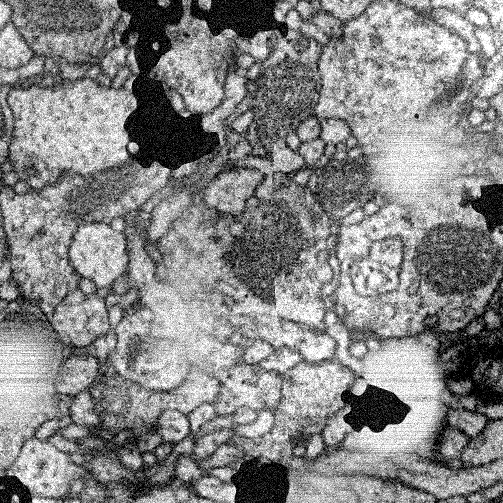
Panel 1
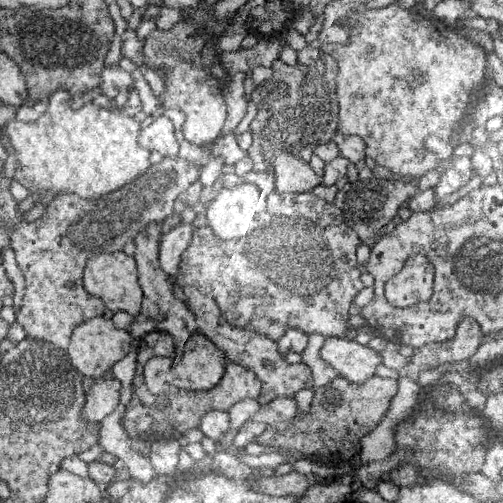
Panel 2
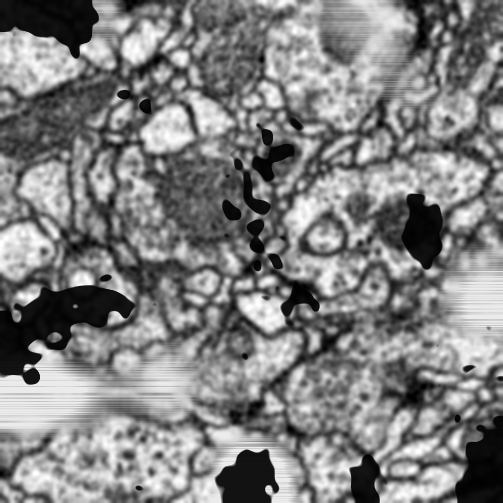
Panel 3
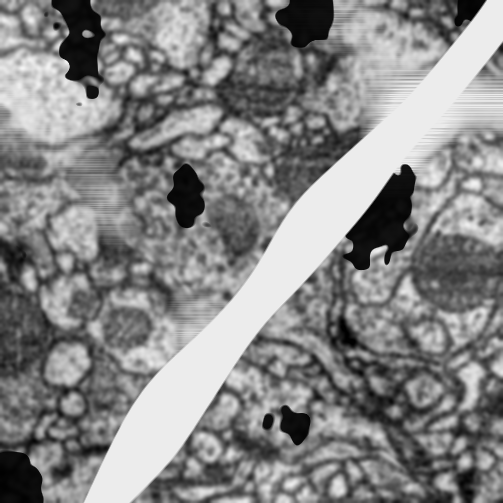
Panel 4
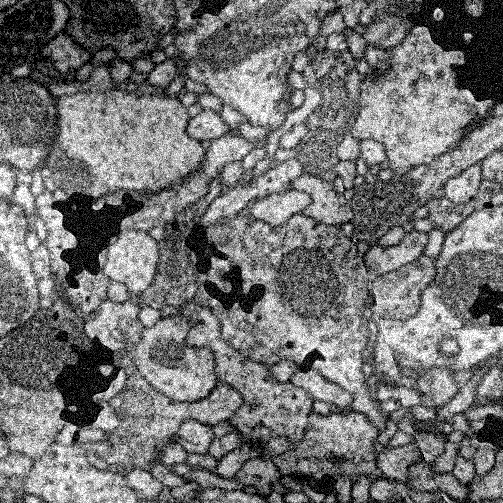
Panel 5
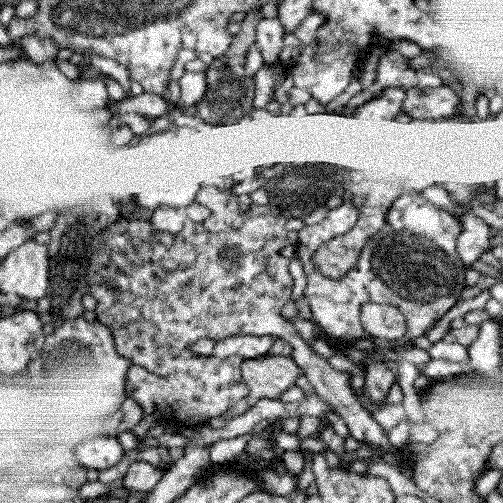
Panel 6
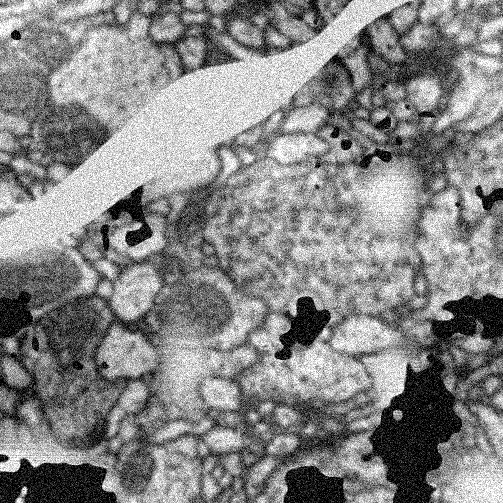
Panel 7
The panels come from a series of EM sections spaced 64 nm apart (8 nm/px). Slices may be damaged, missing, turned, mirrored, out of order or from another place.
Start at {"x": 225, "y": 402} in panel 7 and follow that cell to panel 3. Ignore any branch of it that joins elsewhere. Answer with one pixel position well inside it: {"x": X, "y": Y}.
{"x": 127, "y": 363}

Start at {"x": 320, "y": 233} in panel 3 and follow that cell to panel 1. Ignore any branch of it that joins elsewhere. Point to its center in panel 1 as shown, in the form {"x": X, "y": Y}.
{"x": 377, "y": 275}

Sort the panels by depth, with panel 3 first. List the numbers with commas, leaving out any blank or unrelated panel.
3, 2, 1, 5, 4, 6, 7

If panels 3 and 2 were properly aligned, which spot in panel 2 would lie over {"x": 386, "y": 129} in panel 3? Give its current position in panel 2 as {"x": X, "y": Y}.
{"x": 463, "y": 170}

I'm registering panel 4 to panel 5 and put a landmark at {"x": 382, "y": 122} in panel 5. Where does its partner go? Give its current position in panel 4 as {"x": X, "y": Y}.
{"x": 325, "y": 94}

